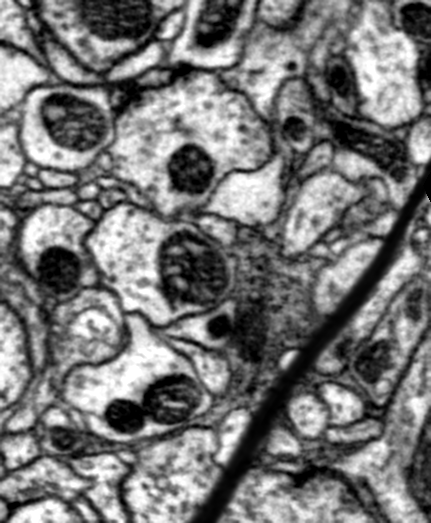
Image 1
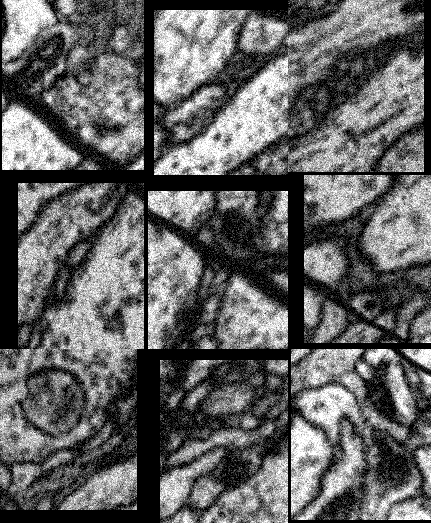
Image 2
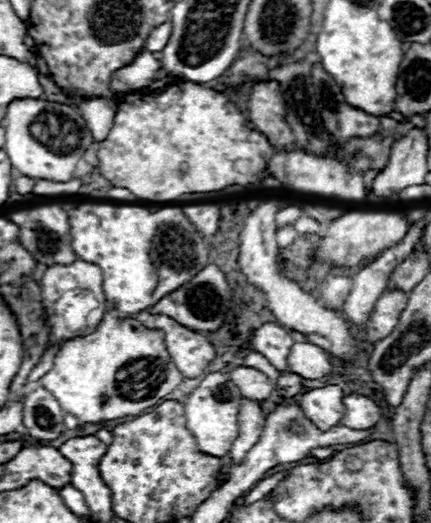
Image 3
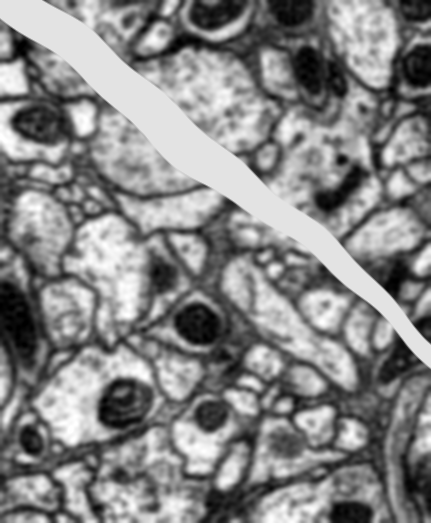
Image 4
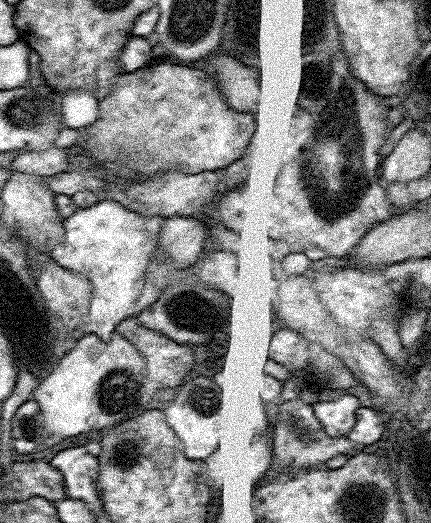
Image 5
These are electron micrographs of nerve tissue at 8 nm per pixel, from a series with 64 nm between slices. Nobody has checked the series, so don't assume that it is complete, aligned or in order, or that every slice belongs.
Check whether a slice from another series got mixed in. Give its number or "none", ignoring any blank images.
2

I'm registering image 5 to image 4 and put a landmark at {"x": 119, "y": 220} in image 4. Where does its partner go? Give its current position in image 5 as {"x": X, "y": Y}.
{"x": 116, "y": 208}

